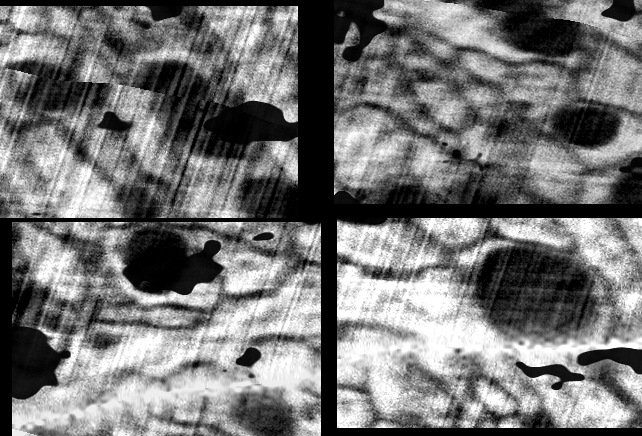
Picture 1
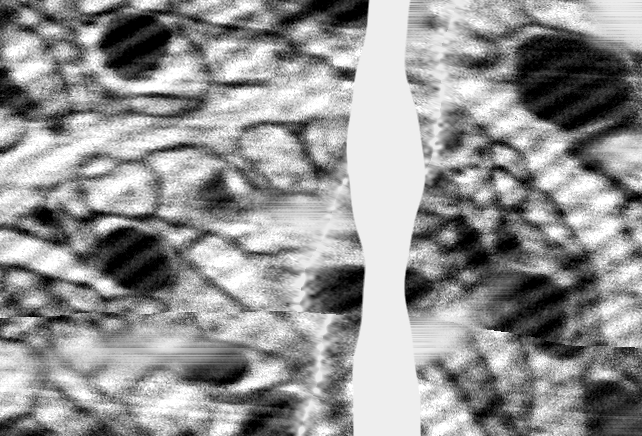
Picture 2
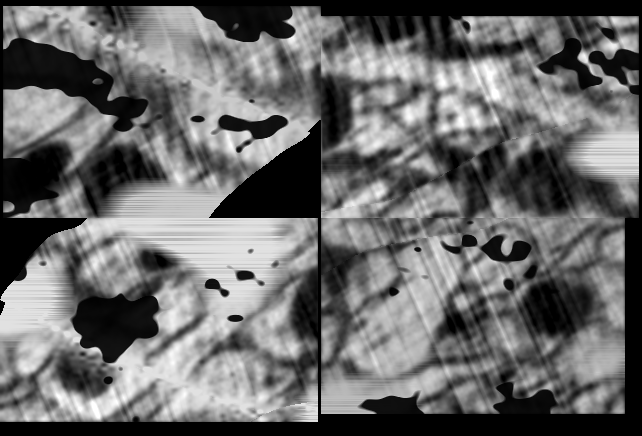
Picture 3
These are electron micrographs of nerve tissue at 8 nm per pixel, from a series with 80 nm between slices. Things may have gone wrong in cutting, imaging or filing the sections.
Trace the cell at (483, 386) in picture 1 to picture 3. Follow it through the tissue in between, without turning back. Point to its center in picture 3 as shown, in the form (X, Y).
(417, 112)

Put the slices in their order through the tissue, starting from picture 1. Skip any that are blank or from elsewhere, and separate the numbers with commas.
1, 2, 3

